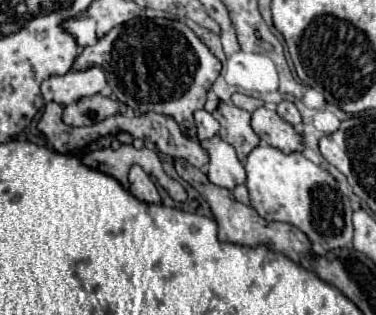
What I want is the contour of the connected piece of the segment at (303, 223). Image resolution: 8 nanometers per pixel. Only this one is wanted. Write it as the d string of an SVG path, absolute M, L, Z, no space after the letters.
M268 144L256 146L248 154L244 168L250 204L262 218L296 226L308 234L310 242L322 244L324 250L344 248L352 242L352 208L348 200L340 198L330 172L318 168L300 152L284 154Z

